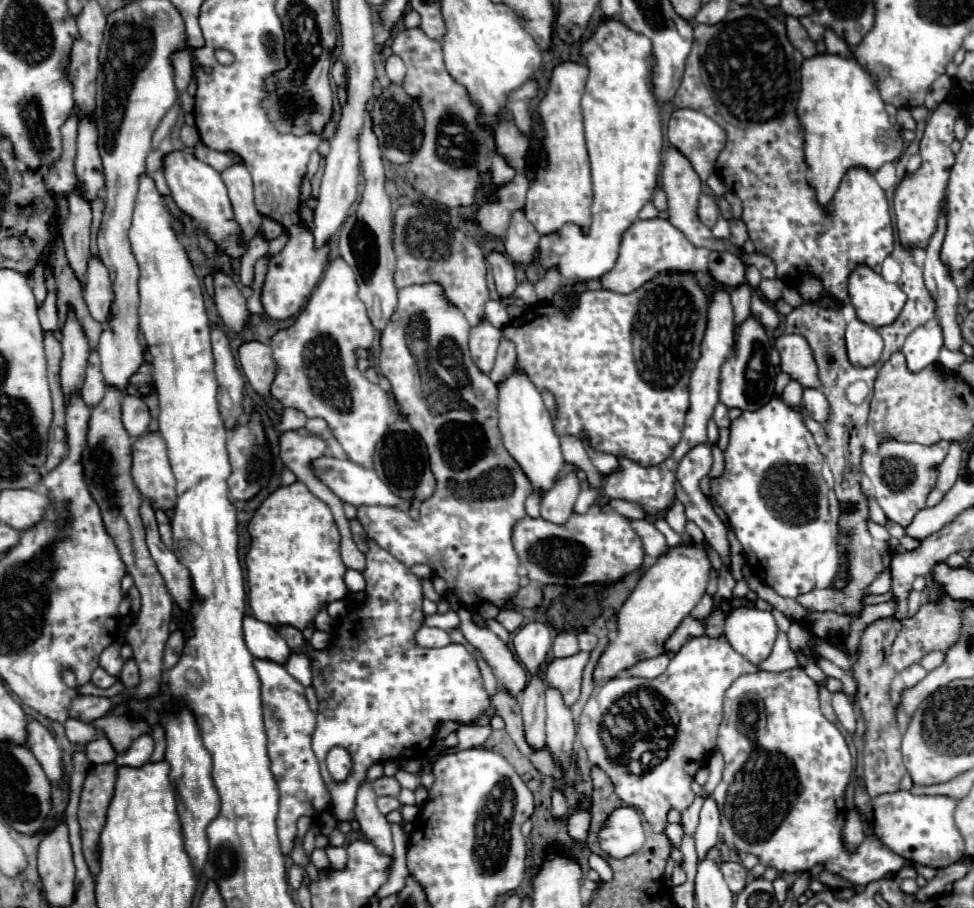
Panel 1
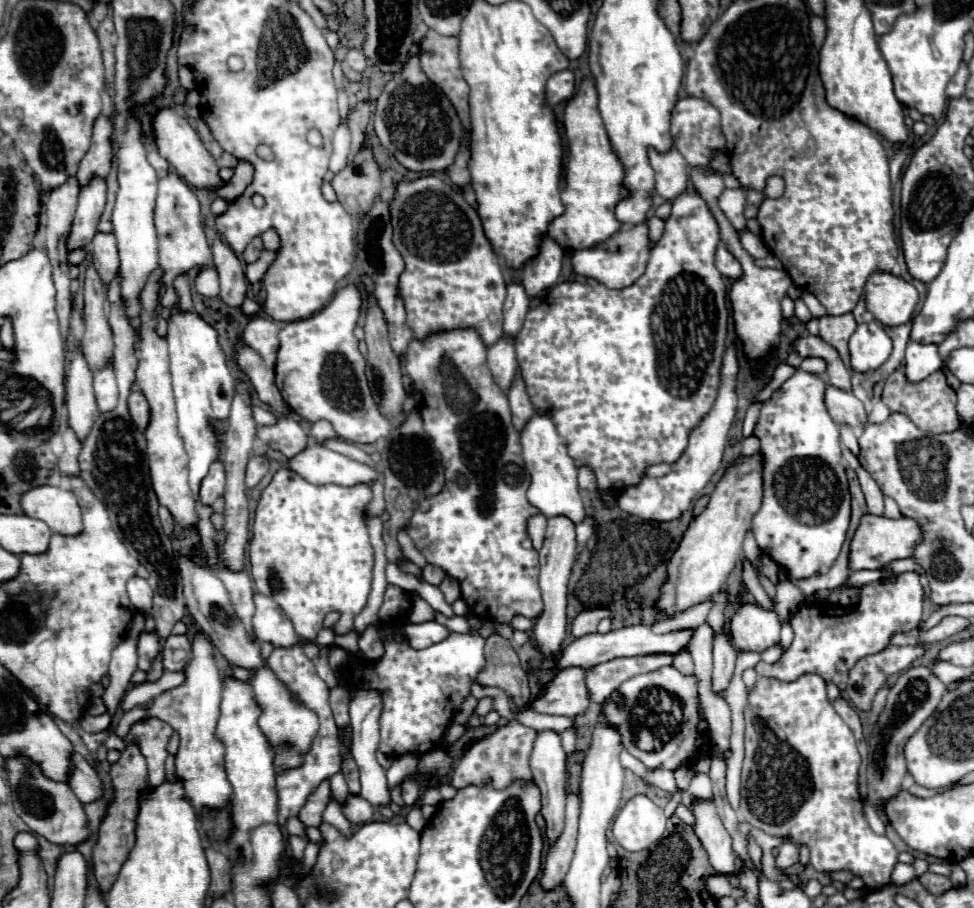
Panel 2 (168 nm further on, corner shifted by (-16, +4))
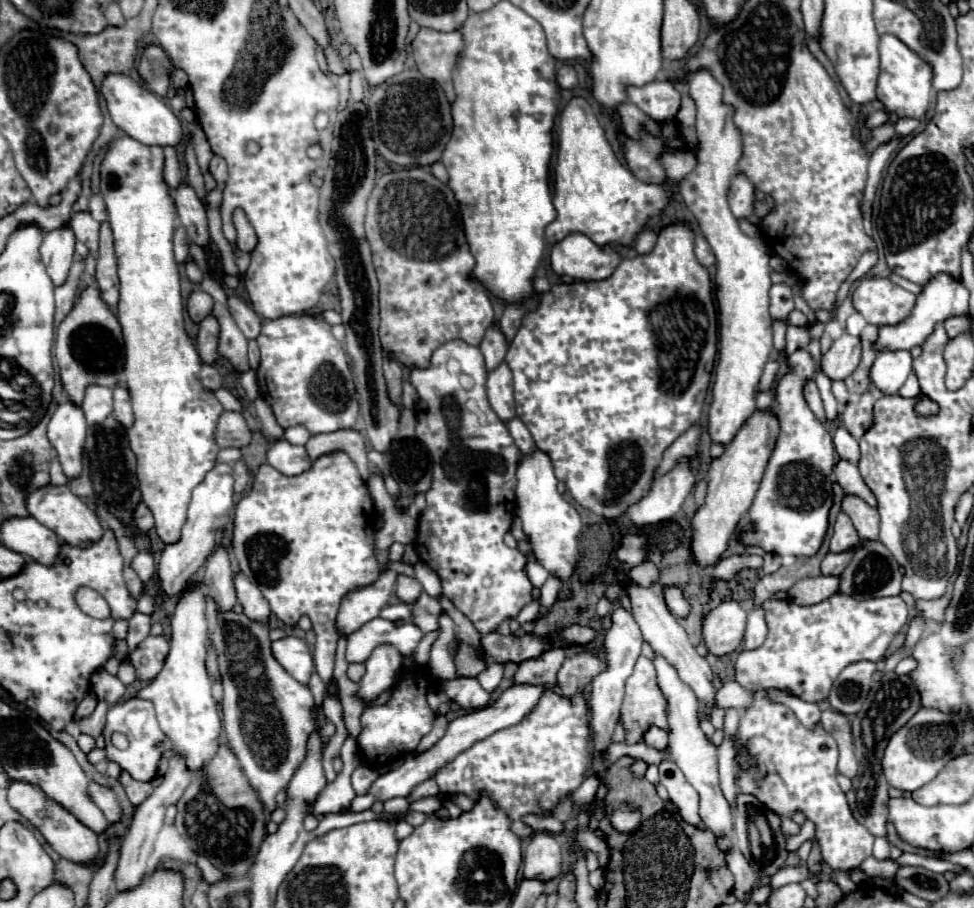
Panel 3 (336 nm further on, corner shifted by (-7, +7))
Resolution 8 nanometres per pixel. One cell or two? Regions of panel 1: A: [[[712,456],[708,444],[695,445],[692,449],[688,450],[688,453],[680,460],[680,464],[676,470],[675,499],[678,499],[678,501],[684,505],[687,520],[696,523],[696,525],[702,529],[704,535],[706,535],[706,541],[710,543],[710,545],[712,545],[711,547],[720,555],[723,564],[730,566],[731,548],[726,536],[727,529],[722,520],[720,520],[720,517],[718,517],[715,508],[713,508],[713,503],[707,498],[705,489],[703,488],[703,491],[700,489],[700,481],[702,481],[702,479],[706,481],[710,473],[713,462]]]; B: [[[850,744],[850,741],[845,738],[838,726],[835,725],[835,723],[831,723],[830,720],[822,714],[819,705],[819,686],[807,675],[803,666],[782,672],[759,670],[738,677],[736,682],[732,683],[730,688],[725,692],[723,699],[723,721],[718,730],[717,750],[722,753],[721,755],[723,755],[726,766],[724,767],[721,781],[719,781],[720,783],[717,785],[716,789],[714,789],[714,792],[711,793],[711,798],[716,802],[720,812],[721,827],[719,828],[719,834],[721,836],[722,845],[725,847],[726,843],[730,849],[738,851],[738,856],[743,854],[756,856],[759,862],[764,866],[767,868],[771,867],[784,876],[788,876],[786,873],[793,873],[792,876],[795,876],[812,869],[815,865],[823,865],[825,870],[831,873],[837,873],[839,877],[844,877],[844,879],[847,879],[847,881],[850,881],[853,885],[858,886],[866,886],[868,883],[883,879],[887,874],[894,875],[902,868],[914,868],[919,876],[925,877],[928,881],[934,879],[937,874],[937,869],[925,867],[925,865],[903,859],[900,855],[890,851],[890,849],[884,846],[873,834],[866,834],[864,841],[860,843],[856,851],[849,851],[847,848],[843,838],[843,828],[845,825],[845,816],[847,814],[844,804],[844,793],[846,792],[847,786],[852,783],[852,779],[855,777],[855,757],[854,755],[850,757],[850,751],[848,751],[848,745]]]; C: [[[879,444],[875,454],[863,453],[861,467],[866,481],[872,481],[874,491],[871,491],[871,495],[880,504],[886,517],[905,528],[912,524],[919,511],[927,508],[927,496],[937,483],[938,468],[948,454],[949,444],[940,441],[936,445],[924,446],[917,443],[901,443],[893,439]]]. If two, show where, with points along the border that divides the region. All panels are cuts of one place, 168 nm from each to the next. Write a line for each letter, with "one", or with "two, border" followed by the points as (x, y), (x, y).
A: one
B: one
C: one

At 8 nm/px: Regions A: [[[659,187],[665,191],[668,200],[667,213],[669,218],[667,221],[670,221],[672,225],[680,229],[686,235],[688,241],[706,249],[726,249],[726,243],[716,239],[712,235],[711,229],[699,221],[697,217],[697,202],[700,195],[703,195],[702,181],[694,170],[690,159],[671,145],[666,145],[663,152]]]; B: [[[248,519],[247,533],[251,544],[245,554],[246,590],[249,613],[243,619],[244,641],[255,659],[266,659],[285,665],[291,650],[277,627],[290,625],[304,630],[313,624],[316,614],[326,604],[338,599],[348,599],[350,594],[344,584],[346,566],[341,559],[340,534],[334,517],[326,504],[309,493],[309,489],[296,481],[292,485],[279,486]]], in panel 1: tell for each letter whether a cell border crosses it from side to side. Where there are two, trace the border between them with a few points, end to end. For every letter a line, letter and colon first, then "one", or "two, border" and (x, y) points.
A: one
B: two, border (249, 614), (259, 620), (269, 622), (276, 628)

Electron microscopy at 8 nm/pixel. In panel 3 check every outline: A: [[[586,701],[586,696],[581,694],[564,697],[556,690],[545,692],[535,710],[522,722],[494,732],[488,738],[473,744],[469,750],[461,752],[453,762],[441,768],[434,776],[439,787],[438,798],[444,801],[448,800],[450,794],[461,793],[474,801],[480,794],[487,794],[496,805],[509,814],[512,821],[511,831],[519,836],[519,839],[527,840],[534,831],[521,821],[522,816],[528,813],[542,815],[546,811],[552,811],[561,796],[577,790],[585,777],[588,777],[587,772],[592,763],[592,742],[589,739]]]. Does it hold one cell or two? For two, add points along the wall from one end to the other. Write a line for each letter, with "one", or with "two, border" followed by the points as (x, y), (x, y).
A: one

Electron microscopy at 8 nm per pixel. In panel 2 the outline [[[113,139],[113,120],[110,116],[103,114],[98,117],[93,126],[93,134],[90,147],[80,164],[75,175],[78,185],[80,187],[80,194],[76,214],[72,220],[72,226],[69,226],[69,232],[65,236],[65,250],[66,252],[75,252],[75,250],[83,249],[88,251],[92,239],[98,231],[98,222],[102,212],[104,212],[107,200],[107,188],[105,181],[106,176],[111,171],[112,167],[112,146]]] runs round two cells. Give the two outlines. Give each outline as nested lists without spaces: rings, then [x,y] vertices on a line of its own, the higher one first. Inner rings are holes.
[[[103,114],[98,117],[93,126],[90,147],[75,175],[80,188],[89,185],[94,177],[106,178],[112,167],[113,120]]]
[[[94,177],[89,185],[80,188],[76,214],[65,236],[66,252],[75,252],[78,249],[88,251],[98,231],[98,222],[106,206],[106,183],[105,178]]]

